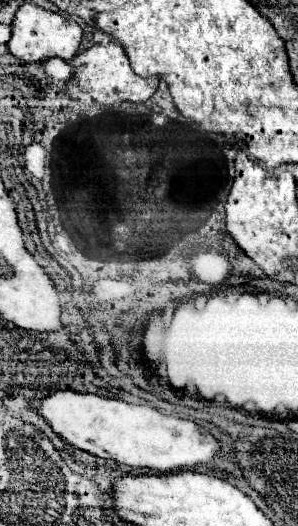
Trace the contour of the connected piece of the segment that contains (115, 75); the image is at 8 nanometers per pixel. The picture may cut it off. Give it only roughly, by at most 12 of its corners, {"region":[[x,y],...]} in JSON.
{"region":[[116,41],[76,55],[70,99],[144,103],[158,77],[138,77]]}

